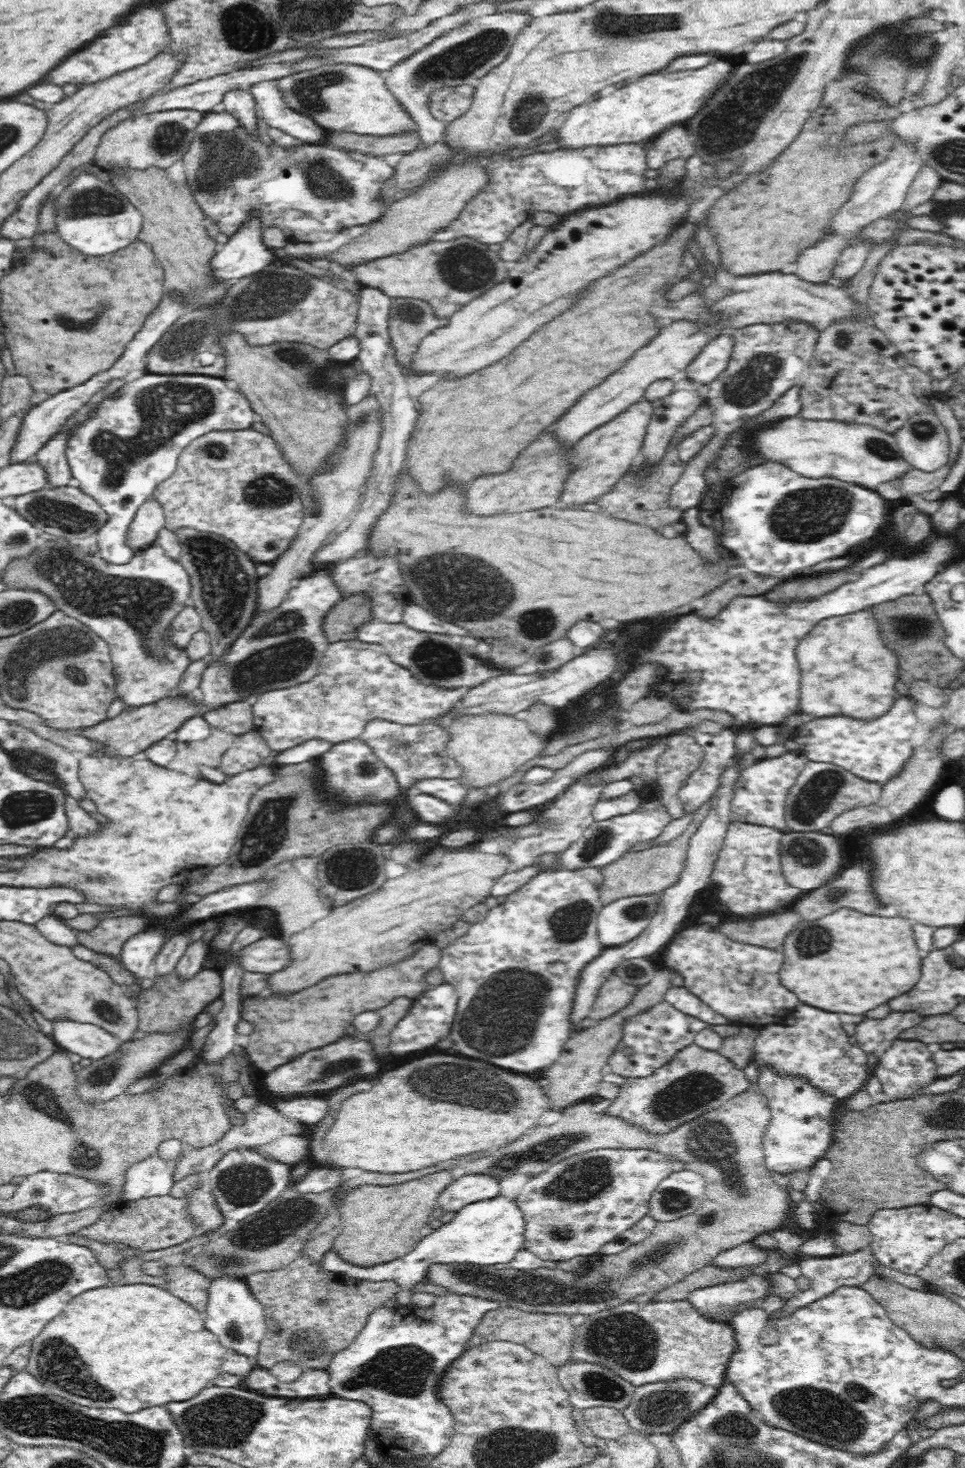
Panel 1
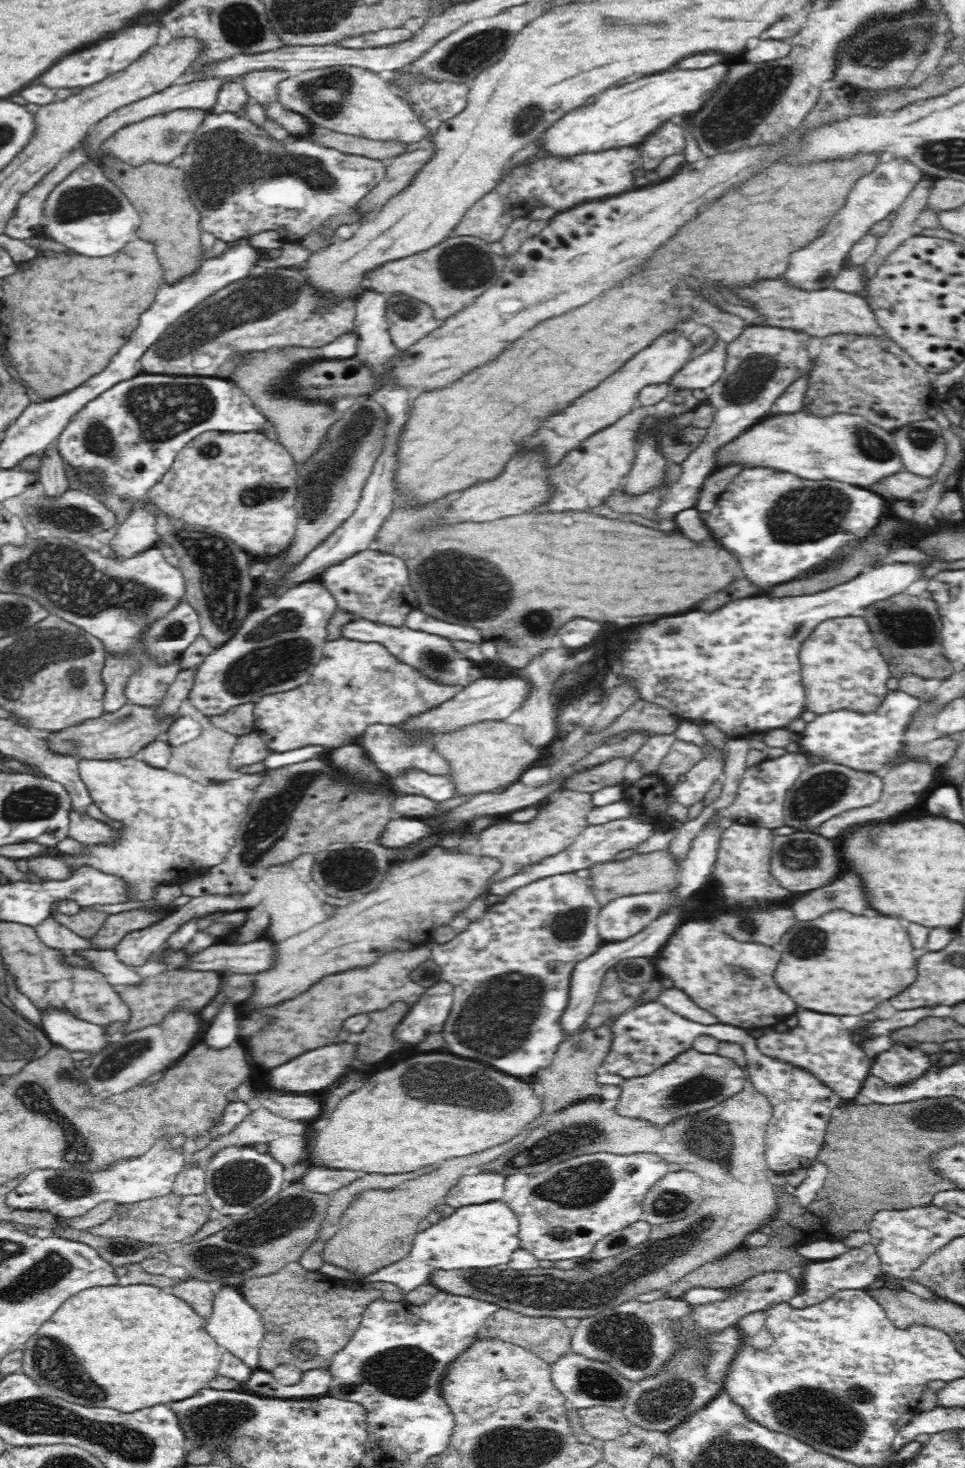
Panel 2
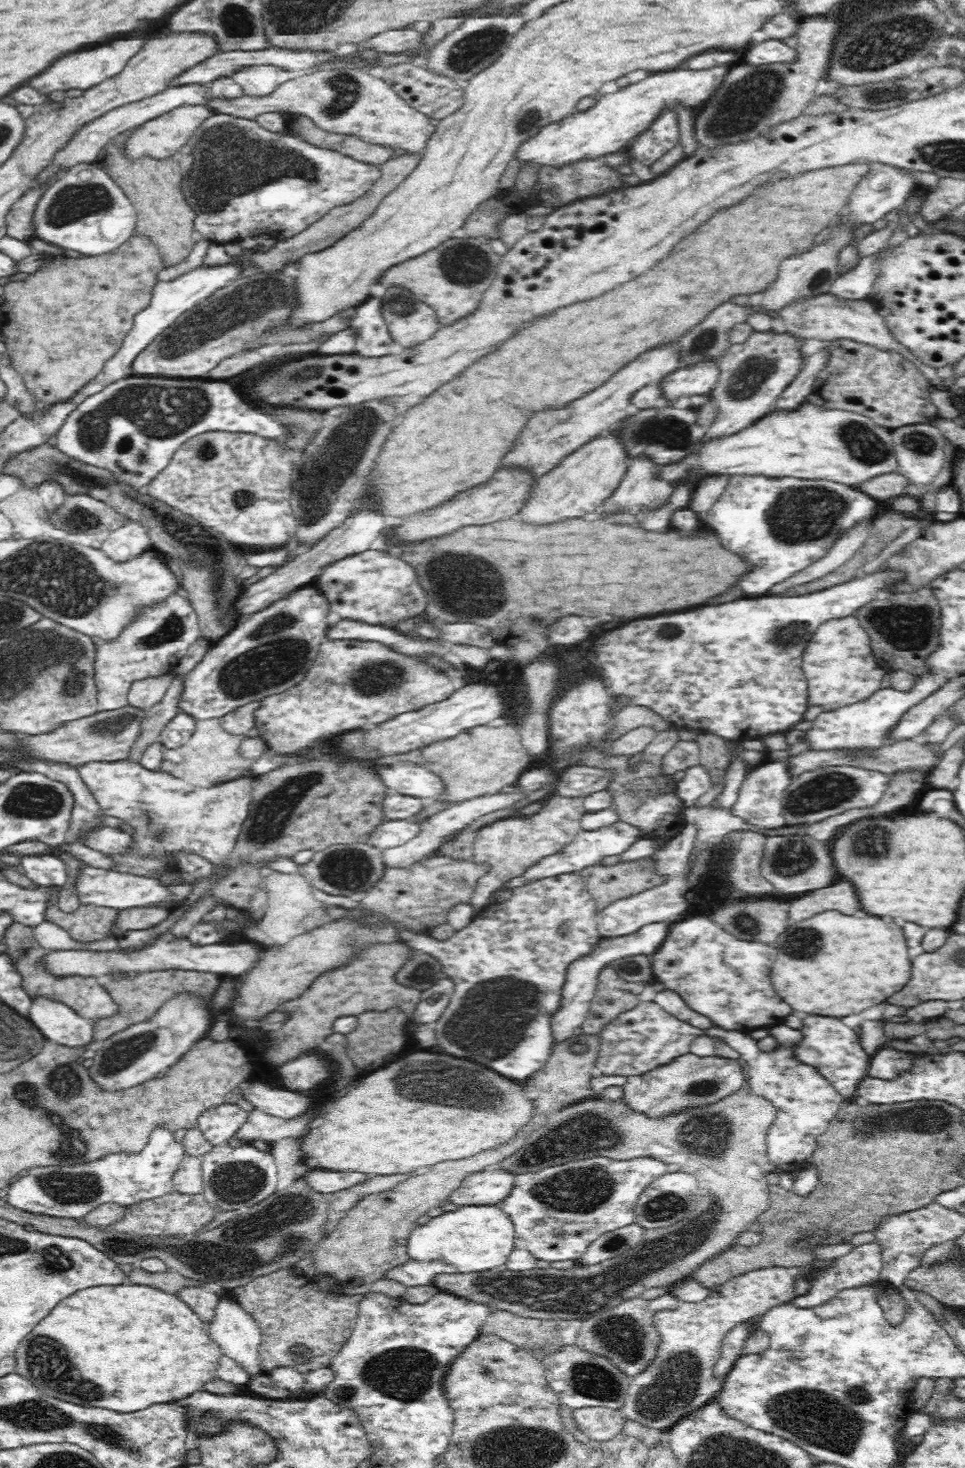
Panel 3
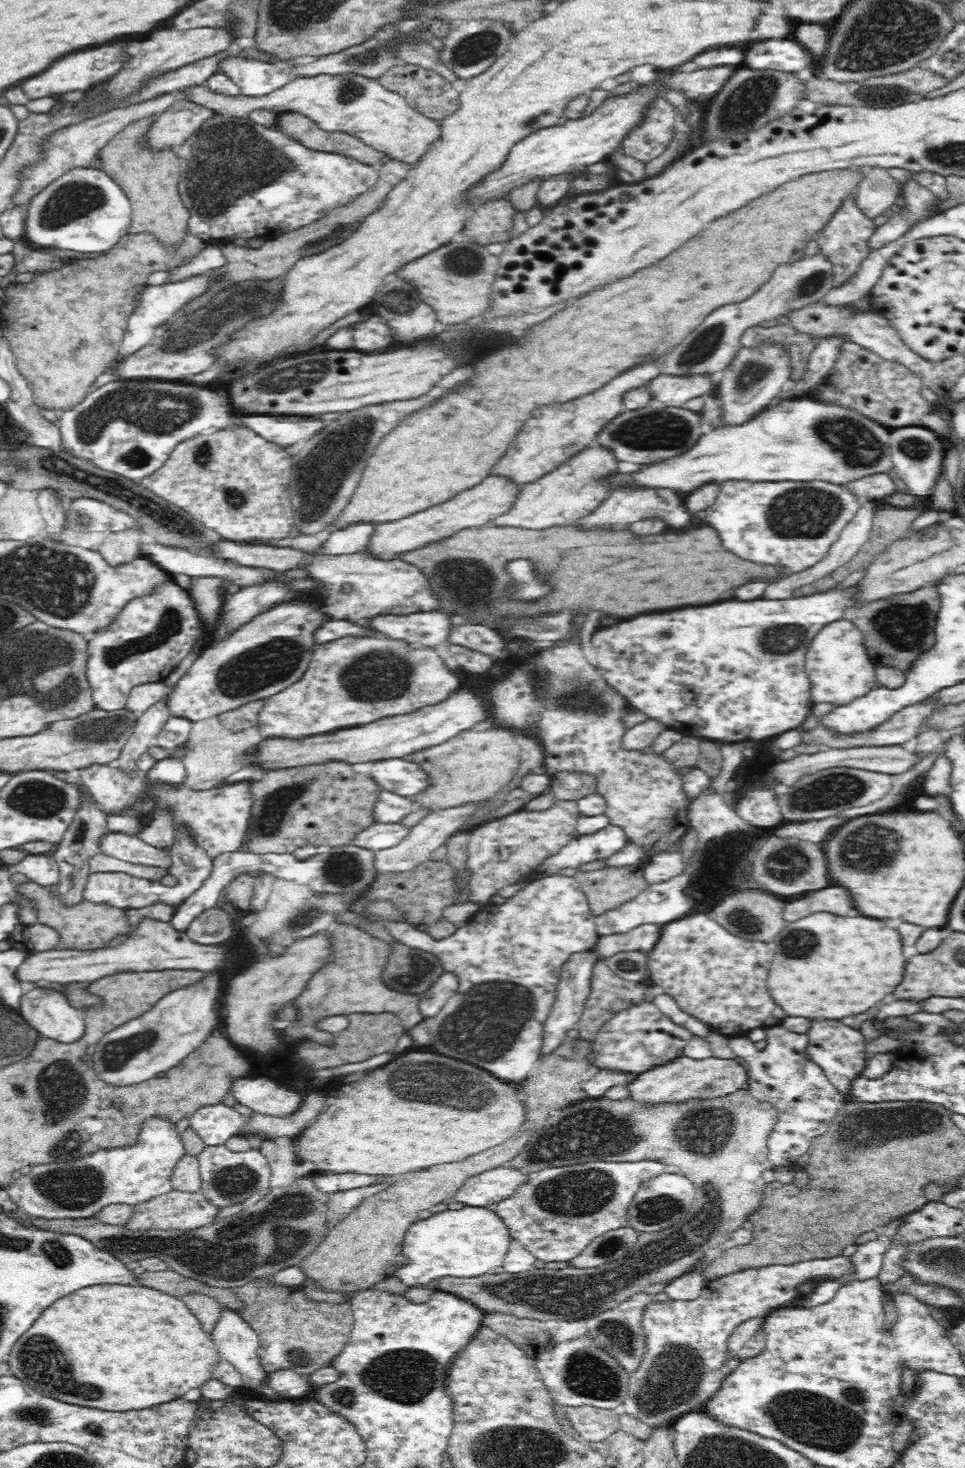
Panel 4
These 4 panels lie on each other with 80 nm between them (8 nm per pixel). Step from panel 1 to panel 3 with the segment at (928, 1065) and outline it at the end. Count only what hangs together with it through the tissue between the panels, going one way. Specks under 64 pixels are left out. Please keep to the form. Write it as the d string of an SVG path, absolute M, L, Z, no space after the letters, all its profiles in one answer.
M893 1048L876 1050L871 1056L868 1066L868 1077L883 1080L892 1080L904 1069L909 1069L912 1064L912 1054Z

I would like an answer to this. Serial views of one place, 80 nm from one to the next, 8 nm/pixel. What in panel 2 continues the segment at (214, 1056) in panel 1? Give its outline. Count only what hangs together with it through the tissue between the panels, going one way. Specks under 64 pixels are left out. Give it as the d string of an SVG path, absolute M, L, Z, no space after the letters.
M224 1004L220 1012L208 1023L203 1040L213 1048L226 1048L239 1041L240 1030L234 1004Z

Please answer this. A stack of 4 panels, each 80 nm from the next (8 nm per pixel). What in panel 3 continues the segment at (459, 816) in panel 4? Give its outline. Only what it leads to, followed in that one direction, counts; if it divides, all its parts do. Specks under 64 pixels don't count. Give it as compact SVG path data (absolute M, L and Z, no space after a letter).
M496 794L496 796L482 796L482 798L473 798L465 800L455 805L450 805L445 810L440 810L430 817L426 817L419 822L420 830L418 834L407 840L404 844L381 850L383 866L385 868L410 868L412 864L416 864L434 856L438 848L448 839L452 838L459 831L467 828L472 820L476 820L479 816L488 814L496 810L510 807L512 802L520 800L526 794Z

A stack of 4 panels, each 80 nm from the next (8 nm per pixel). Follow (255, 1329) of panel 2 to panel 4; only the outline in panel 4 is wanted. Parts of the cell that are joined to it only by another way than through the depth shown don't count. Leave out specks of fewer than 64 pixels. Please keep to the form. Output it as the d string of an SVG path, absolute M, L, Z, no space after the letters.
M223 1310L218 1326L211 1332L218 1359L229 1362L242 1377L242 1388L258 1390L267 1384L267 1373L258 1356L259 1340L241 1314Z

